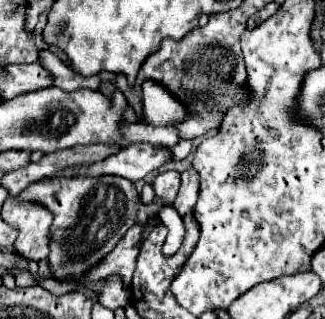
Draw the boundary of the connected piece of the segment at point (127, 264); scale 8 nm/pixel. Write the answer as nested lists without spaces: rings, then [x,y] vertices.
[[[136,223],[134,227],[130,227],[126,235],[122,237],[122,241],[102,259],[102,265],[98,265],[94,273],[86,273],[82,281],[98,281],[110,275],[122,275],[124,289],[128,289],[131,285],[134,267],[136,267],[136,257],[142,247],[144,229],[146,229],[146,223]]]

